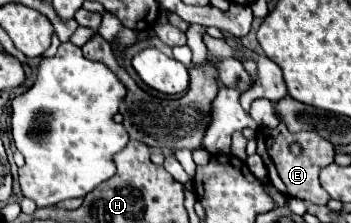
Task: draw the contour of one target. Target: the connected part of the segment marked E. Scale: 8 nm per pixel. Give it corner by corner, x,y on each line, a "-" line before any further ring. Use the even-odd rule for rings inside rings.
279,122
277,128
259,128
257,132
257,154
265,158
267,170
269,170
269,180
275,184
275,188
293,198
301,198
313,204
327,204
331,196
323,190
319,184
319,170
325,168
335,160
335,146
327,142
319,134
311,132
299,132
291,134
283,122
-
291,144
299,144
301,154
291,152

